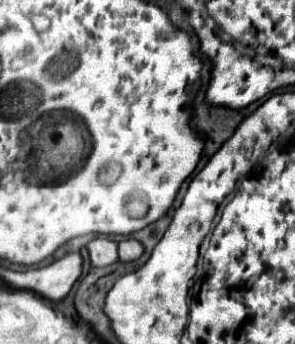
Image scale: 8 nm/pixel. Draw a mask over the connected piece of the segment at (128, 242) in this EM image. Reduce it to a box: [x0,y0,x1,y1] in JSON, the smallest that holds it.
[119,239,143,263]

